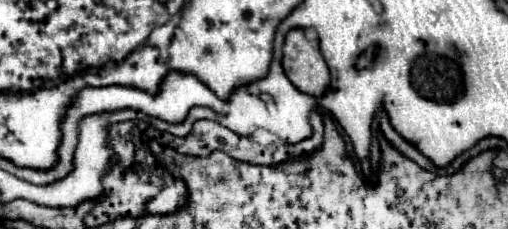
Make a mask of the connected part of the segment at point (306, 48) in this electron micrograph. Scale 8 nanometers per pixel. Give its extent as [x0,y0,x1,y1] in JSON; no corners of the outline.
[282,29,330,97]

